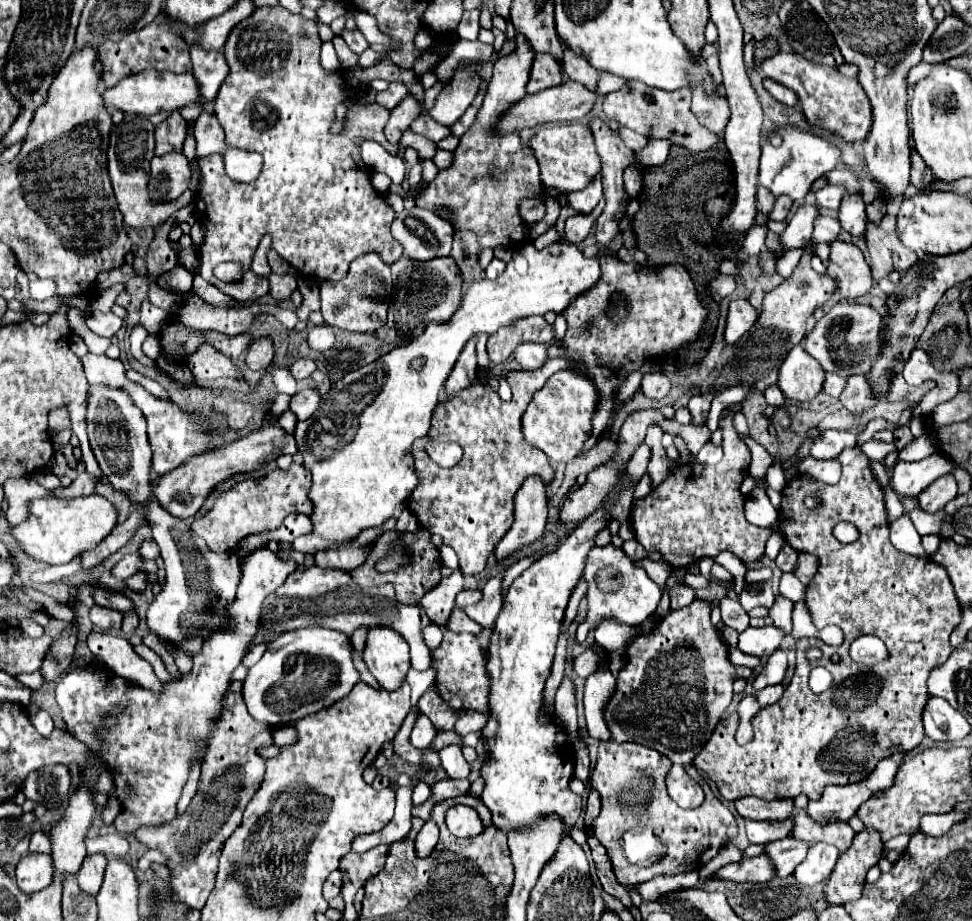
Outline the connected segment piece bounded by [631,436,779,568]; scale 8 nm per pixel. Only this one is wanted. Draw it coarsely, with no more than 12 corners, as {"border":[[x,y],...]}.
{"border":[[725,436],[717,466],[683,464],[631,510],[673,568],[765,554],[779,526],[745,520],[751,452]]}

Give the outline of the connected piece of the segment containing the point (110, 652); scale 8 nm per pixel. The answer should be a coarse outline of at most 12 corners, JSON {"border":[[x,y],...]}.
{"border":[[93,630],[87,646],[115,674],[161,690],[127,638]]}

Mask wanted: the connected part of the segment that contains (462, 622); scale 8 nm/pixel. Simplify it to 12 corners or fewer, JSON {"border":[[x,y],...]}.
{"border":[[453,610],[449,624],[453,632],[479,634],[481,626],[463,610]]}

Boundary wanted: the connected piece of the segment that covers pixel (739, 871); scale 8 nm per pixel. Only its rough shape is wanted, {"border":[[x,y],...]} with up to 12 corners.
{"border":[[765,854],[727,864],[711,878],[769,882],[773,864]]}

